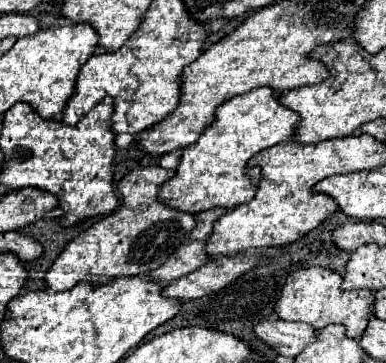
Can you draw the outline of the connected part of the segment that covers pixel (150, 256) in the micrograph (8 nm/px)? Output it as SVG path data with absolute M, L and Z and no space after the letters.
M138 166L118 182L120 206L106 218L92 224L78 234L64 252L56 258L46 274L46 282L52 290L70 290L74 284L92 278L94 282L108 282L116 276L150 274L162 266L174 250L186 242L186 234L194 230L196 218L190 212L180 212L158 200L160 188L174 176L174 170L162 166Z

